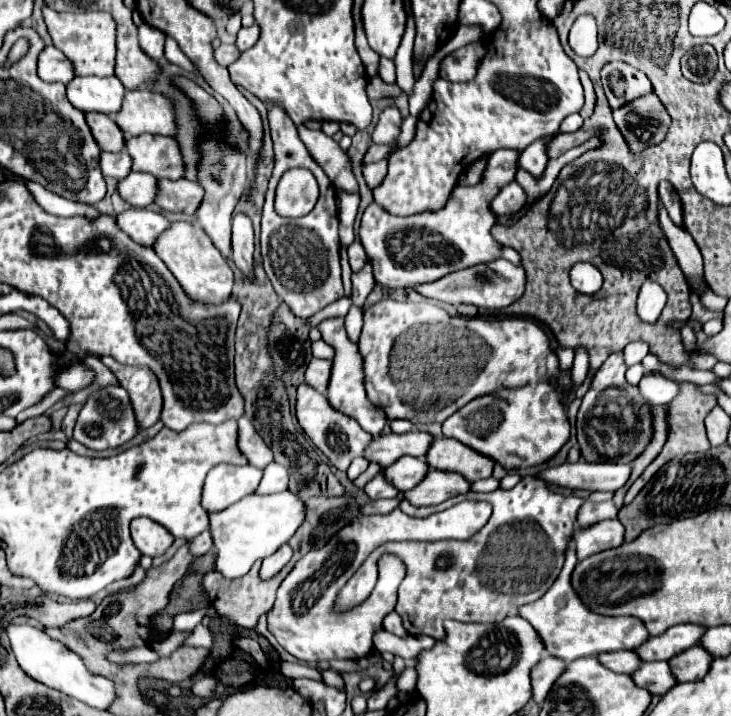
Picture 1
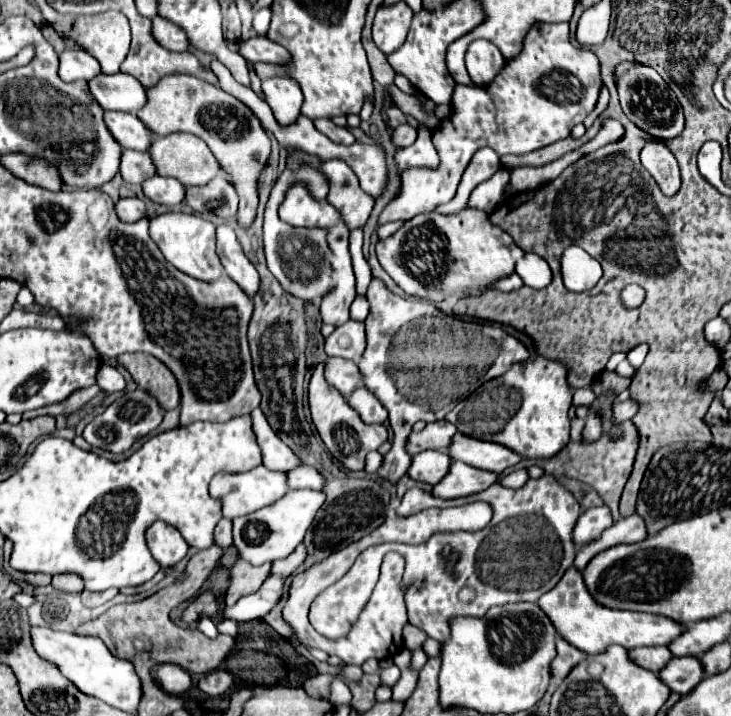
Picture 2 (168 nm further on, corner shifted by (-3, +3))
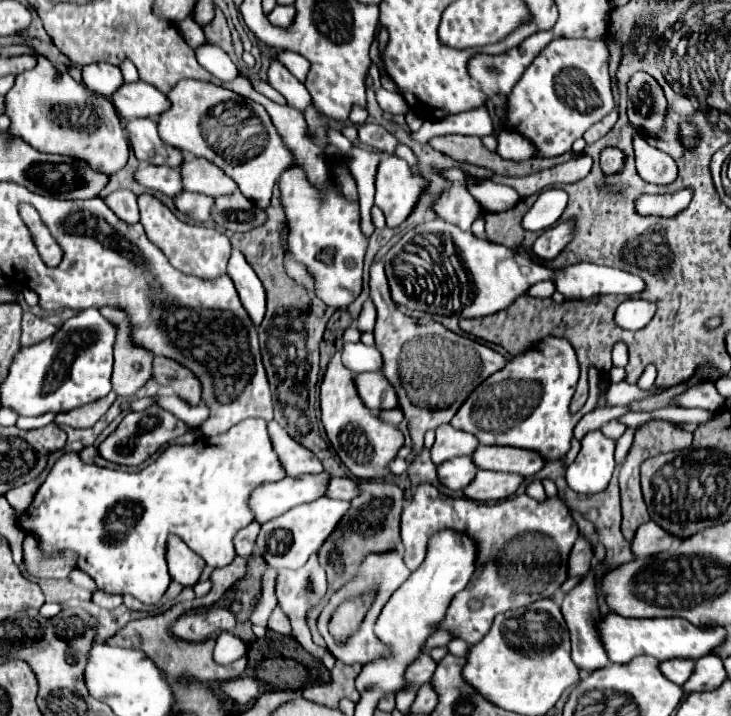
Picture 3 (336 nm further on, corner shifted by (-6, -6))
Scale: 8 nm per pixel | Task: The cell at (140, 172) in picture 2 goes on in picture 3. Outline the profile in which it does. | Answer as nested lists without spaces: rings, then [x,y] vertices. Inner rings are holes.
[[[142,164],[136,174],[134,174],[134,180],[144,186],[144,188],[150,188],[150,190],[158,190],[162,194],[168,194],[168,196],[174,196],[182,190],[182,184],[180,184],[180,174],[176,168],[170,168],[170,166],[152,166],[152,164]]]

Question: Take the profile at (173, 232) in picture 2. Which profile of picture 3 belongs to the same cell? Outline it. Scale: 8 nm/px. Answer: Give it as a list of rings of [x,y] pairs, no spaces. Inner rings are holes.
[[[142,194],[138,198],[138,206],[140,206],[140,222],[144,224],[148,238],[166,254],[166,258],[176,270],[202,280],[214,280],[226,272],[226,264],[232,250],[226,234],[208,226],[200,226],[200,224],[190,226],[178,220],[170,208],[166,208],[160,200],[156,200],[150,194]]]

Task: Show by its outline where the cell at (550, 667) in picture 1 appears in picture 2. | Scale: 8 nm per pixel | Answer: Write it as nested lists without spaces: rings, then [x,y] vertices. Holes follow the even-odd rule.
[[[557,637],[557,657],[553,661],[553,677],[565,677],[571,671],[571,667],[575,667],[585,657],[587,653],[579,651],[571,643],[567,643],[563,637]]]

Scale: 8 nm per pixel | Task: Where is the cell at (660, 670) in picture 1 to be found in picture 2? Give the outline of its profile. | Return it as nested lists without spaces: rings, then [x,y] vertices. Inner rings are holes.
[[[673,657],[671,665],[667,665],[667,669],[659,671],[659,677],[663,677],[663,681],[667,681],[671,691],[687,695],[705,677],[705,671],[697,657]]]

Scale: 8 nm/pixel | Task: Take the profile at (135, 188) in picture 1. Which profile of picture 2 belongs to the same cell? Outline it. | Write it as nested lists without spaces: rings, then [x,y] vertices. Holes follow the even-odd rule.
[[[151,177],[151,181],[143,183],[143,191],[145,195],[161,205],[179,205],[185,199],[185,191],[187,187],[171,177]]]

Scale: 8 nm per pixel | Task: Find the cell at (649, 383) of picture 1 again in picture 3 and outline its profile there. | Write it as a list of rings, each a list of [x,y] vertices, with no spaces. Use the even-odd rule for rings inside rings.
[[[614,420],[608,422],[606,426],[602,426],[602,434],[606,434],[608,438],[614,438],[614,440],[618,440],[624,434],[624,430],[626,430],[626,426],[620,422],[614,422]]]

